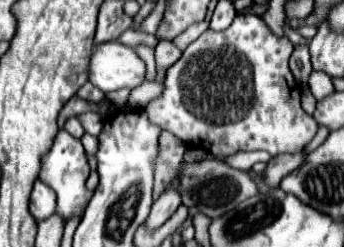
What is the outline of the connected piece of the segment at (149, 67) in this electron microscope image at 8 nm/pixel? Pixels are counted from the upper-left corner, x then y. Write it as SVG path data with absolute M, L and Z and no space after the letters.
M138 46L136 52L146 65L145 81L154 80L156 77L155 49L146 46Z

